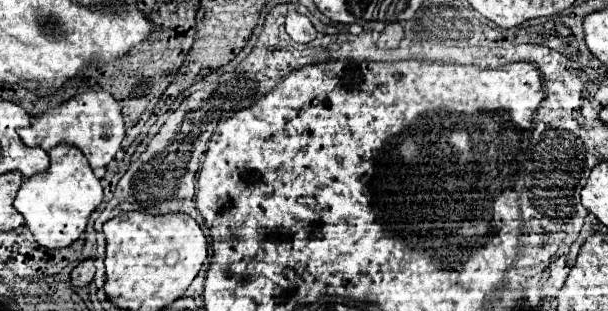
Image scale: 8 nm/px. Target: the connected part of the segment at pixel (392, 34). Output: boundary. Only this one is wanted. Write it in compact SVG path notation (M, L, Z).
M391 23L391 25L387 25L383 29L377 45L381 49L395 49L395 47L399 47L399 41L401 39L403 39L403 27L399 23Z

